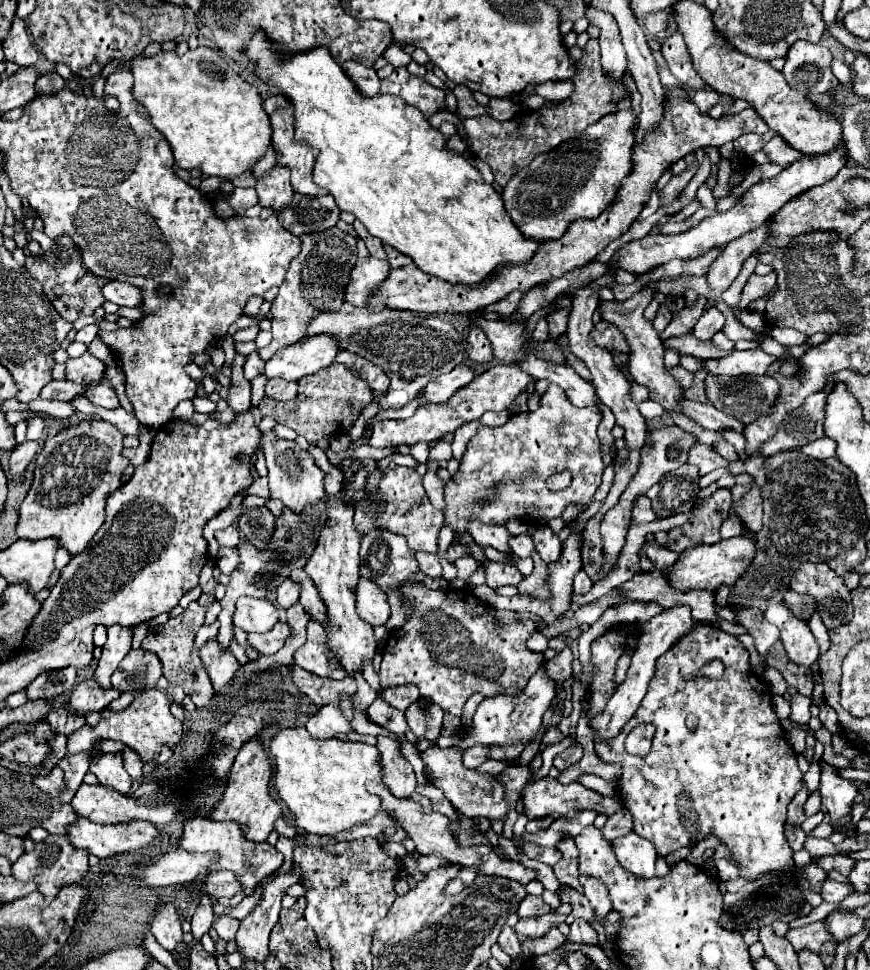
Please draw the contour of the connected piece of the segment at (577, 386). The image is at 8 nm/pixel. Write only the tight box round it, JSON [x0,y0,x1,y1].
[519,356,595,406]

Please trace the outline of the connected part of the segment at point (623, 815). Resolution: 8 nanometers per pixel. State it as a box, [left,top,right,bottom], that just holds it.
[601,808,633,842]

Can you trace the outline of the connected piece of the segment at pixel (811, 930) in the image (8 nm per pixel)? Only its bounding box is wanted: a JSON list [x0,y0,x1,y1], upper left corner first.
[783,920,833,952]

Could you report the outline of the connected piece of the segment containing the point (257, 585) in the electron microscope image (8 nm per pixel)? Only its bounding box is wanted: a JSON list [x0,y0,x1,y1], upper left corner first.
[219,502,327,648]

